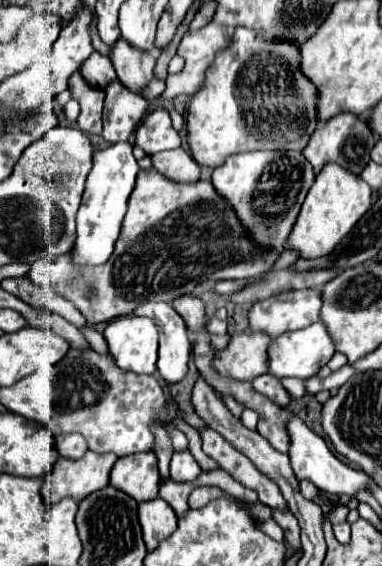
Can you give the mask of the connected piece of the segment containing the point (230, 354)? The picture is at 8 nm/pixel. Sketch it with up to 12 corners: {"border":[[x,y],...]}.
{"border":[[236,334],[214,356],[220,376],[252,382],[268,372],[272,338]]}

